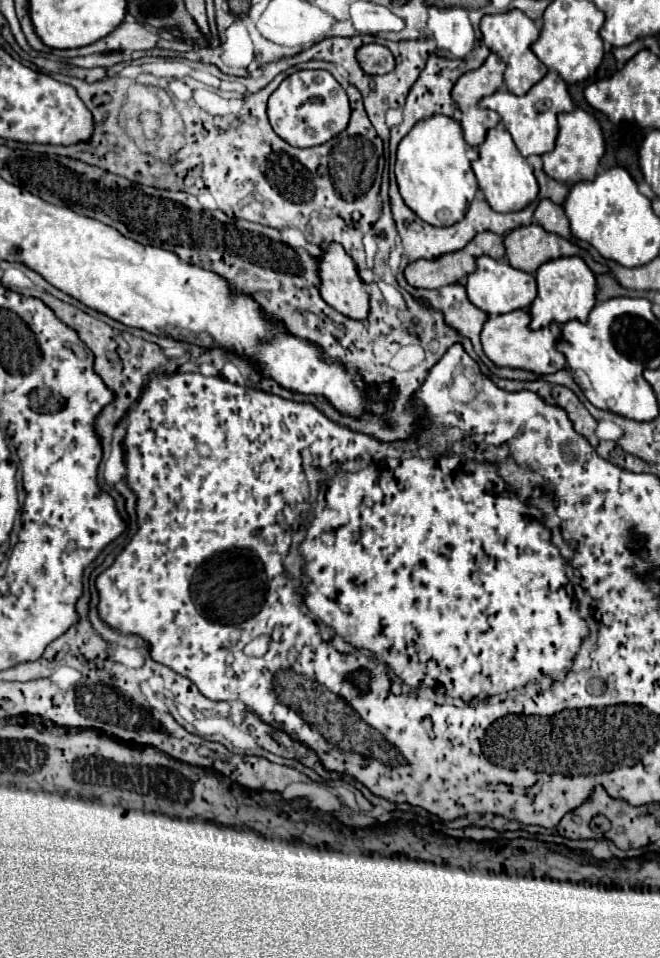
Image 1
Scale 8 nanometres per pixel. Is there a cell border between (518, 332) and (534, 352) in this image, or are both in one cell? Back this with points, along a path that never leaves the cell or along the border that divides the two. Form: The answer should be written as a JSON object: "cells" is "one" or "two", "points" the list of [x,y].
{"cells":"one","points":[[521,344]]}

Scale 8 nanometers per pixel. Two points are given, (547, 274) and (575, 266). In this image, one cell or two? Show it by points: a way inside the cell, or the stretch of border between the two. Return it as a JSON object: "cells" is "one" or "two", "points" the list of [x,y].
{"cells":"one","points":[[561,267]]}

